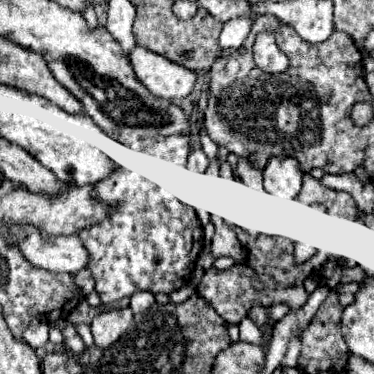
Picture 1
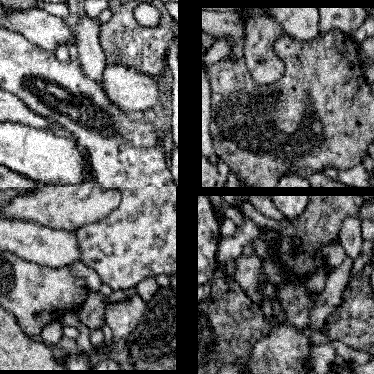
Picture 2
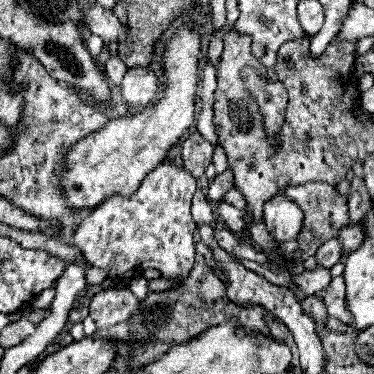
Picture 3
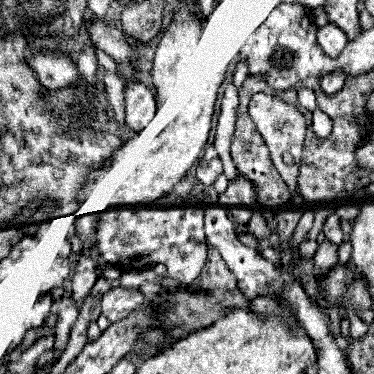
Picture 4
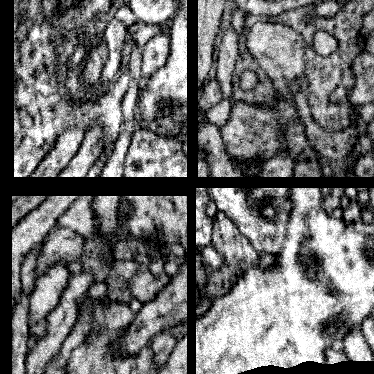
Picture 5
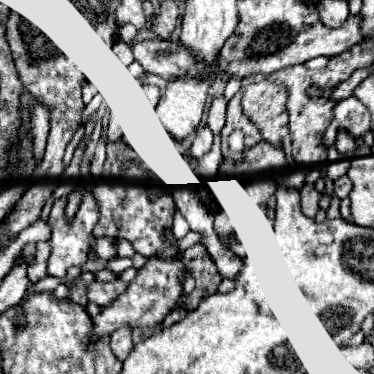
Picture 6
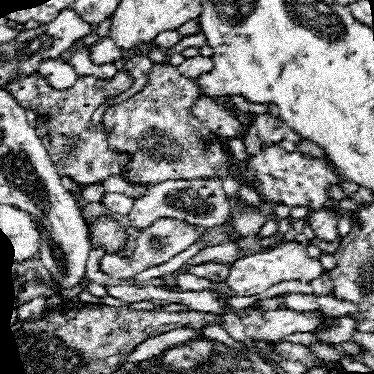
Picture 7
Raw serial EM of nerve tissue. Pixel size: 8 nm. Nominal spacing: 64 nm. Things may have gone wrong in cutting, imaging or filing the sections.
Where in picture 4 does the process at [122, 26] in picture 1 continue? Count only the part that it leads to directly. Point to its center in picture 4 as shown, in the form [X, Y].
[114, 85]

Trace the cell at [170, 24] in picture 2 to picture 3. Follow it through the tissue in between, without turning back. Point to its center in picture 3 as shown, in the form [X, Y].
[150, 12]

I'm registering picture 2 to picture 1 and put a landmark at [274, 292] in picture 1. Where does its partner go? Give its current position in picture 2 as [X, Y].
[302, 271]

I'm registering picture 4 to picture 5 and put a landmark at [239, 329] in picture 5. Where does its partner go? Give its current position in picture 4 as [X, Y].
[217, 360]

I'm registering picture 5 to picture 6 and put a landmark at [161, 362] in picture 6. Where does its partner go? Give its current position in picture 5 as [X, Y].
[203, 343]

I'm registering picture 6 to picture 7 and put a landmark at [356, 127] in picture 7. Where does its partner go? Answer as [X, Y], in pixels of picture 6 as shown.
[188, 363]

